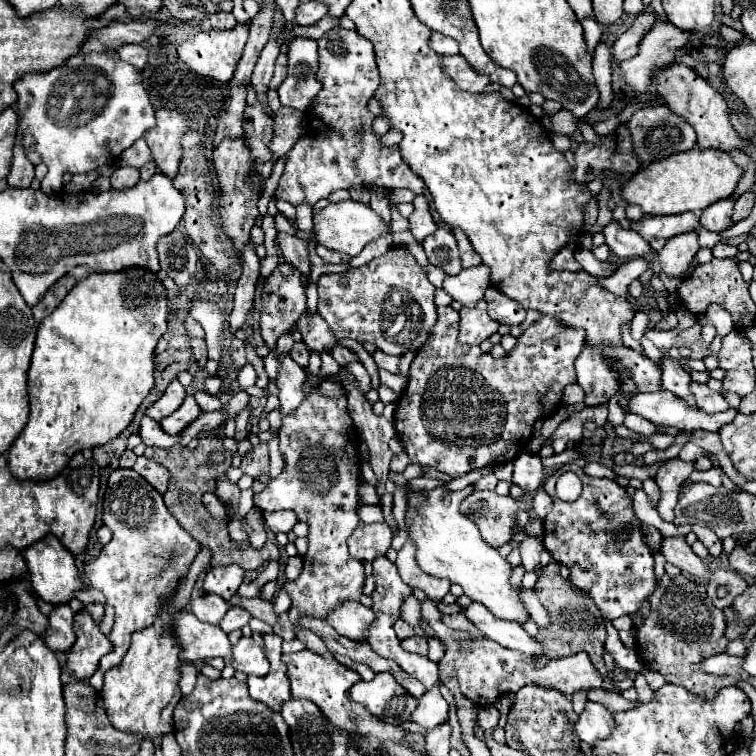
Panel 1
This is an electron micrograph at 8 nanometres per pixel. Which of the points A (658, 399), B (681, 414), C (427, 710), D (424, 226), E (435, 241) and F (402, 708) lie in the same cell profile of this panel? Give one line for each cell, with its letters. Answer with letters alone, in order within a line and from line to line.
A B
C
D
E
F

